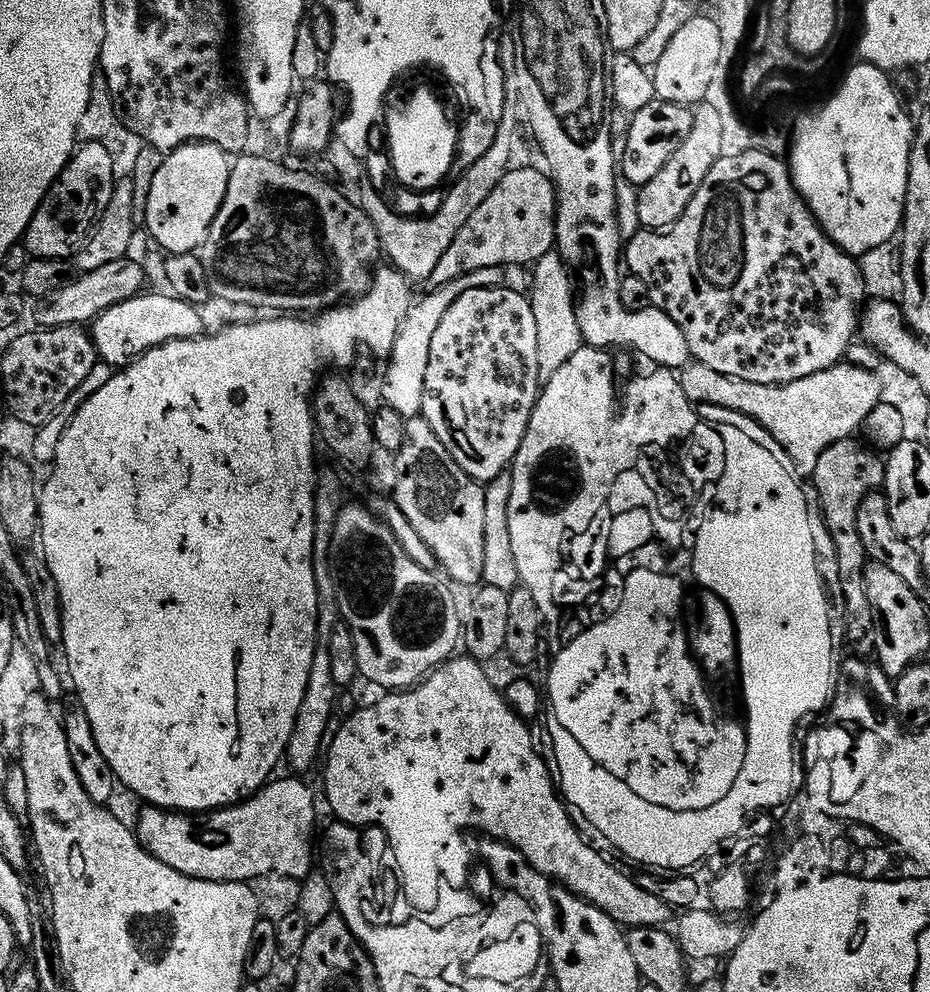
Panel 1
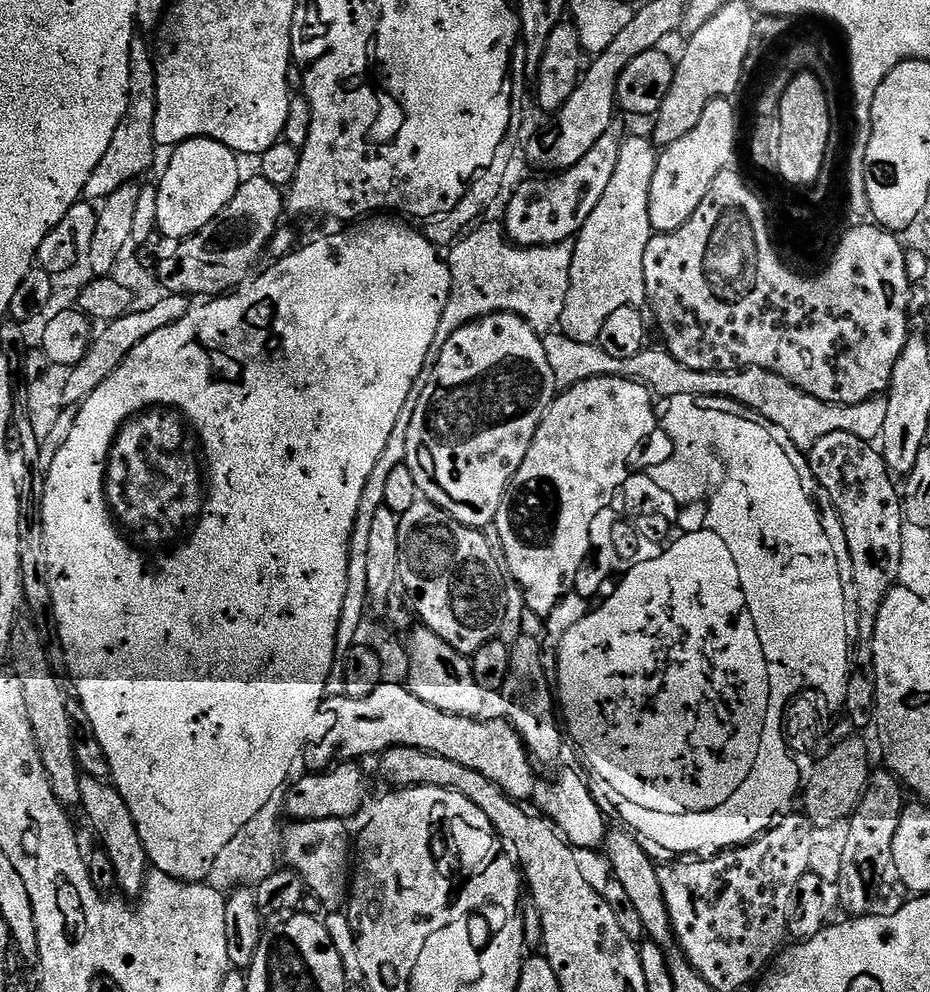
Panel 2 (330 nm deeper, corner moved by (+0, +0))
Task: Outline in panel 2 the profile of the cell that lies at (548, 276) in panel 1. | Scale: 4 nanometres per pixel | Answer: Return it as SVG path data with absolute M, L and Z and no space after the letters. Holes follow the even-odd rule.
M647 135L628 138L620 141L618 162L606 192L574 240L568 289L558 325L559 331L574 342L597 343L602 322L614 310L645 299L644 269L648 244L654 235L648 218L648 190L658 152Z

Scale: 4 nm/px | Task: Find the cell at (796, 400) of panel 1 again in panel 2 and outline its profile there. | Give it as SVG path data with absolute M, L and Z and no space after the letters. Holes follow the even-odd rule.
M553 330L543 337L544 341L544 368L552 375L552 380L557 384L557 389L572 388L578 382L586 382L590 378L598 378L599 376L621 376L627 380L633 380L639 384L645 384L650 393L660 398L671 398L673 396L681 396L682 394L690 394L691 396L721 396L727 400L738 402L742 407L748 408L751 412L757 412L762 418L766 418L770 422L774 422L774 426L778 426L778 430L782 430L782 434L786 434L786 438L790 438L790 442L801 450L807 450L814 446L814 442L818 442L818 438L826 438L826 434L838 434L845 432L846 434L854 434L858 438L872 442L883 433L884 423L886 422L886 406L887 399L883 395L874 396L866 402L858 402L857 404L831 404L830 402L822 402L818 398L814 398L810 394L806 394L802 390L798 390L793 384L787 384L778 374L767 372L761 368L742 368L739 372L699 372L698 370L690 370L686 366L682 366L682 362L678 362L666 350L660 352L651 352L645 350L634 354L634 358L610 358L610 354L606 354L606 350L602 350L599 343L587 344L586 342L574 342L570 337L564 335L559 330Z

